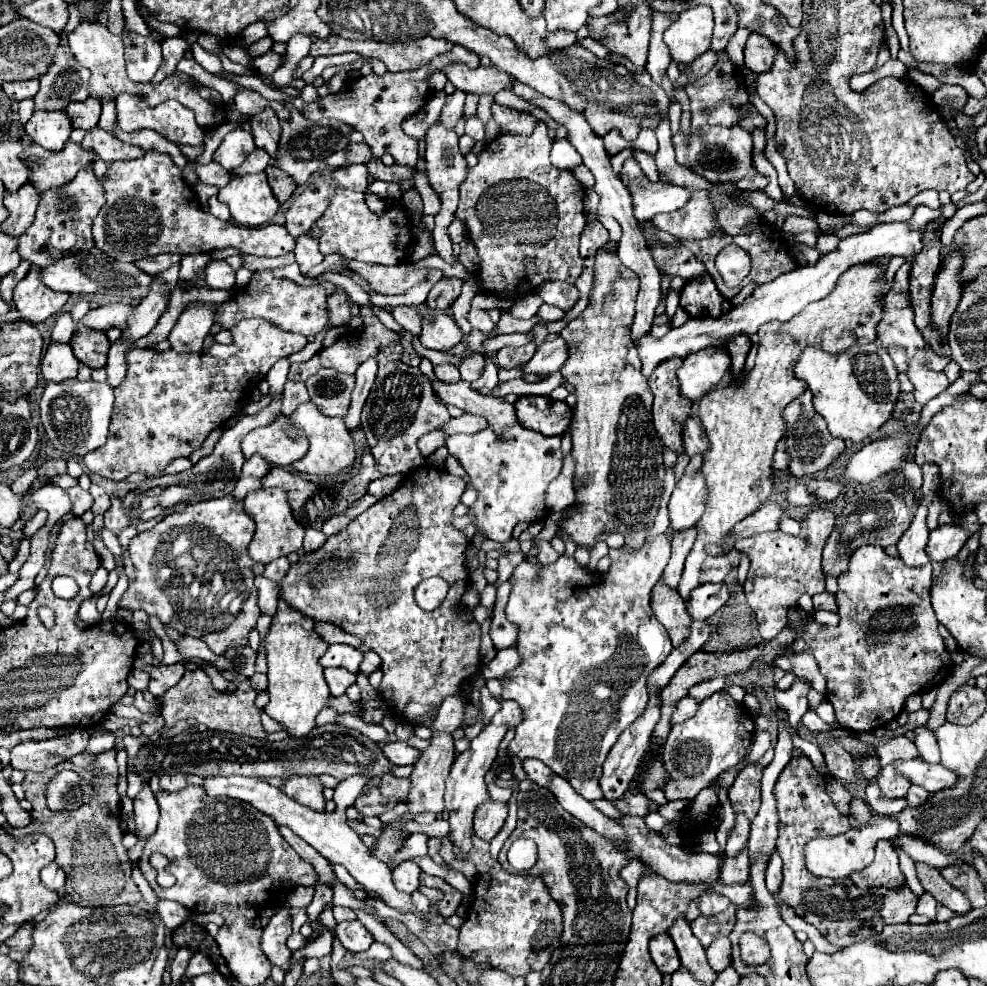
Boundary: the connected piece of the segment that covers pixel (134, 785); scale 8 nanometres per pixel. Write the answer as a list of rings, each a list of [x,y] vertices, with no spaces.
[[[131,769],[128,770],[127,774],[127,796],[134,799],[142,790],[143,779],[140,775],[133,772]]]

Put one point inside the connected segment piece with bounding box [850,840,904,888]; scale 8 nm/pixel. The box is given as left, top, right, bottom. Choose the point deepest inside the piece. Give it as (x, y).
(884, 871)

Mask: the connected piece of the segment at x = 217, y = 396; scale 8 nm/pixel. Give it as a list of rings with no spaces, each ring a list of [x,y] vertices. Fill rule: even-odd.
[[[244,318],[236,328],[230,328],[234,344],[240,348],[236,356],[230,356],[228,360],[216,360],[202,352],[176,352],[176,350],[140,350],[132,348],[128,350],[128,372],[120,386],[116,386],[116,406],[112,412],[110,422],[110,434],[104,446],[96,448],[96,452],[88,452],[84,456],[84,464],[90,472],[100,474],[110,480],[126,480],[134,472],[142,472],[146,476],[158,476],[162,468],[166,468],[174,458],[190,456],[196,448],[202,446],[202,442],[208,438],[208,434],[218,428],[224,420],[234,418],[238,412],[238,406],[246,400],[250,400],[250,392],[256,382],[260,382],[266,372],[284,356],[298,352],[306,346],[306,336],[292,334],[292,332],[280,332],[280,328],[274,328],[274,324],[268,324],[268,320],[260,318]]]

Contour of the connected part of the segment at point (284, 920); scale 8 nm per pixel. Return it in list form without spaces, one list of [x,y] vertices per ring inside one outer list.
[[[280,906],[274,916],[270,918],[268,926],[262,934],[262,952],[268,956],[268,960],[282,970],[288,968],[290,950],[286,946],[286,938],[292,934],[292,916],[286,906]]]

